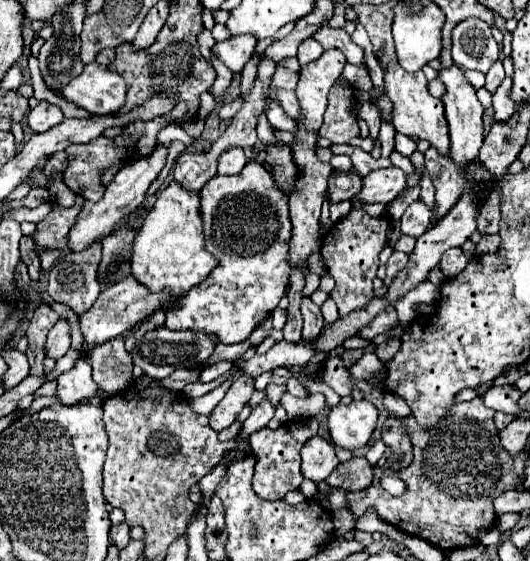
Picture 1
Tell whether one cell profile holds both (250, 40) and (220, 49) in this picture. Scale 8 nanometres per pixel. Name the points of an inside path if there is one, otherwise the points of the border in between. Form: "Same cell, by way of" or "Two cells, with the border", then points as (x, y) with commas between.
Same cell, by way of (227, 53)

